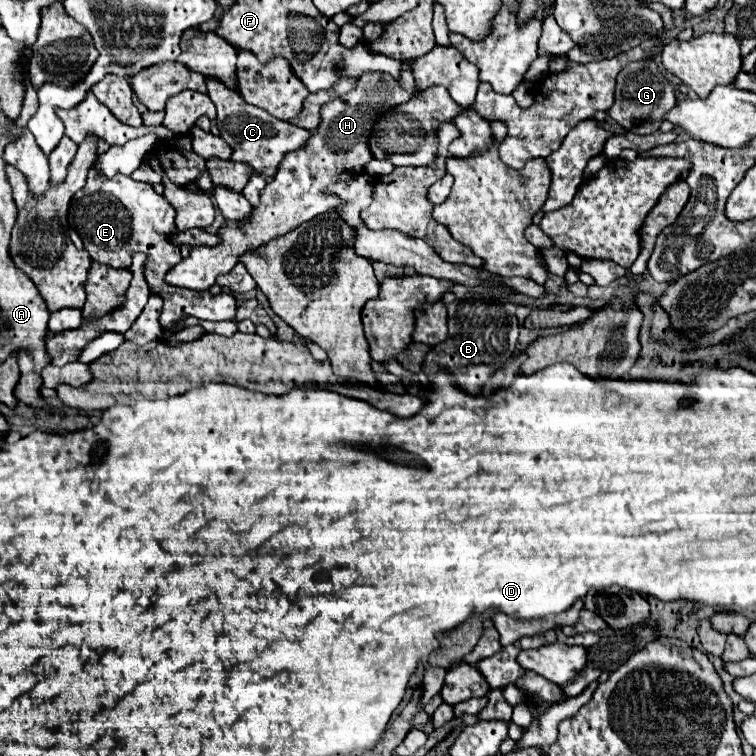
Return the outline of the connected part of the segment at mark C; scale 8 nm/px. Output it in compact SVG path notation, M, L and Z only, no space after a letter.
M206 78L206 88L208 88L210 100L218 108L218 122L216 124L220 128L220 138L224 138L232 148L232 160L250 164L258 174L274 176L284 154L292 152L296 148L302 148L306 144L306 140L310 138L308 130L298 128L290 122L276 120L268 112L248 104L246 100L242 100L242 96L236 90L226 88L226 84L222 84L222 80Z

